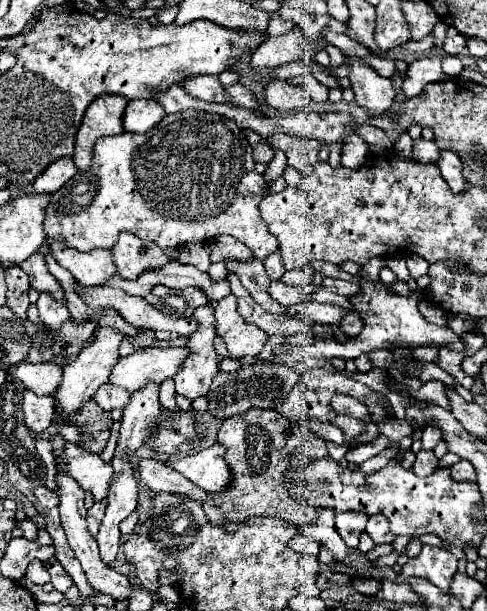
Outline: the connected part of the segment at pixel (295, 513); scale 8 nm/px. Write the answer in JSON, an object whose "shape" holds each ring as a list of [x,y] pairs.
{"shape":[[[250,409],[228,419],[222,419],[218,443],[226,447],[226,461],[232,469],[232,485],[226,491],[212,493],[202,505],[206,519],[212,525],[222,521],[244,521],[250,517],[278,517],[294,525],[306,525],[318,517],[318,509],[292,499],[284,481],[284,471],[294,463],[328,455],[326,441],[312,429],[290,423],[274,409]]]}

